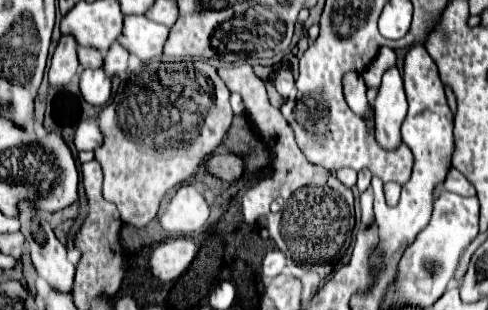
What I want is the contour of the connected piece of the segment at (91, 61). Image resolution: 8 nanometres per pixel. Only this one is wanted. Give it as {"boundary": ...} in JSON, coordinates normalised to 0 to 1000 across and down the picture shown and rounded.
{"boundary":[[[164,152],[160,190],[164,190],[168,216],[184,216],[184,223],[213,216],[213,177],[205,165],[197,165],[193,152]]]}

